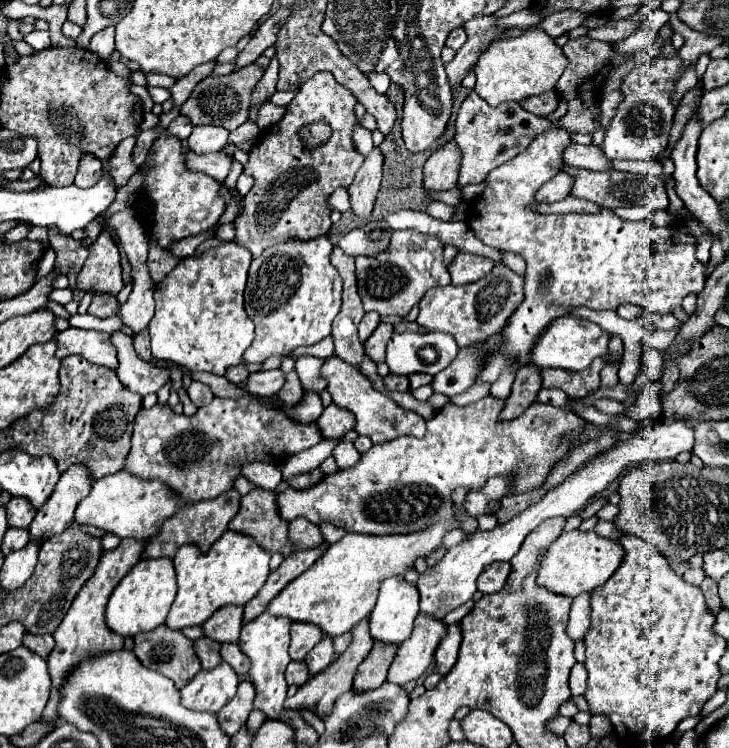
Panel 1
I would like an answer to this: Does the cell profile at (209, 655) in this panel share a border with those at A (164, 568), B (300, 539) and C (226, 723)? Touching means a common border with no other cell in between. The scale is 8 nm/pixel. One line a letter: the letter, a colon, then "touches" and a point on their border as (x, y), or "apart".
A: apart
B: apart
C: apart

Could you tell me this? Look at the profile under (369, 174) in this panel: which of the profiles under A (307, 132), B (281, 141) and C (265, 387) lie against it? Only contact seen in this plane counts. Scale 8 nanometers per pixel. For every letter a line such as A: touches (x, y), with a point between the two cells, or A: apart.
A: apart
B: touches (356, 173)
C: apart

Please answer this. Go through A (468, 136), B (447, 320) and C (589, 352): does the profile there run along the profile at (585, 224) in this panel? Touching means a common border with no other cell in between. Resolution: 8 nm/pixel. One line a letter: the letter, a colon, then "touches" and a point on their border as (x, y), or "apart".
A: touches (522, 151)
B: touches (518, 305)
C: touches (543, 333)

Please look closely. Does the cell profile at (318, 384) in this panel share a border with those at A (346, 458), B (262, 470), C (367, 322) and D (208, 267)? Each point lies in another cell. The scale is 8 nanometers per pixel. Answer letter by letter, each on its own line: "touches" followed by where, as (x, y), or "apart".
A: apart
B: apart
C: apart
D: apart

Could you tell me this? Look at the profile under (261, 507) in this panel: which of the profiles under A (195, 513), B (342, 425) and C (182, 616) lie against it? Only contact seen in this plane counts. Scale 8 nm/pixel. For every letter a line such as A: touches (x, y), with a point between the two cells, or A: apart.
A: touches (236, 513)
B: apart
C: touches (251, 538)

